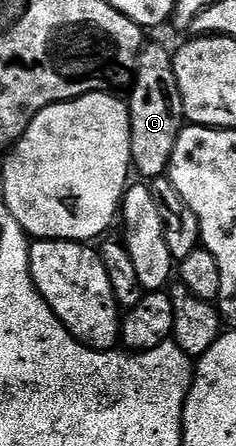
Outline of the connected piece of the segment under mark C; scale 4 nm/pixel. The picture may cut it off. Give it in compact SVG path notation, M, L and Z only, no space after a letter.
M145 44L138 59L136 81L133 83L130 96L127 98L129 113L130 151L132 152L131 168L140 172L144 179L162 177L167 174L174 143L184 130L186 118L182 91L178 91L178 79L174 79L173 50L164 45Z

